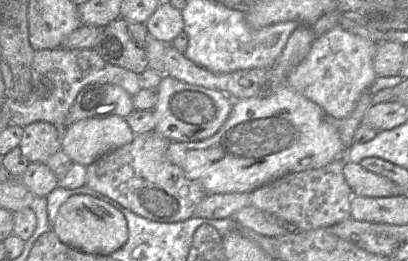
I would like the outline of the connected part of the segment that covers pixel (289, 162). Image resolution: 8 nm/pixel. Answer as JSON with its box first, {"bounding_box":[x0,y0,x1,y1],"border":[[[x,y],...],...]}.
{"bounding_box":[167,25,346,194],"border":[[[300,25],[296,30],[290,35],[282,53],[279,57],[275,60],[274,64],[271,66],[272,70],[272,83],[274,83],[274,90],[275,92],[267,97],[267,98],[246,98],[238,101],[234,101],[232,111],[226,120],[226,122],[222,125],[219,131],[214,134],[212,137],[198,141],[198,142],[171,142],[169,144],[167,150],[167,157],[168,159],[175,165],[179,166],[185,173],[185,175],[193,180],[196,181],[201,185],[204,191],[207,194],[225,194],[225,193],[240,193],[240,192],[251,192],[262,185],[265,185],[275,179],[278,179],[284,175],[294,172],[300,172],[309,169],[317,169],[321,168],[334,160],[337,159],[344,159],[346,153],[346,147],[344,146],[338,130],[334,125],[334,121],[332,121],[327,114],[324,112],[322,108],[318,105],[307,99],[302,94],[296,92],[292,89],[287,82],[287,77],[289,73],[296,68],[308,55],[311,45],[315,40],[315,34],[310,26],[307,25]]]}

